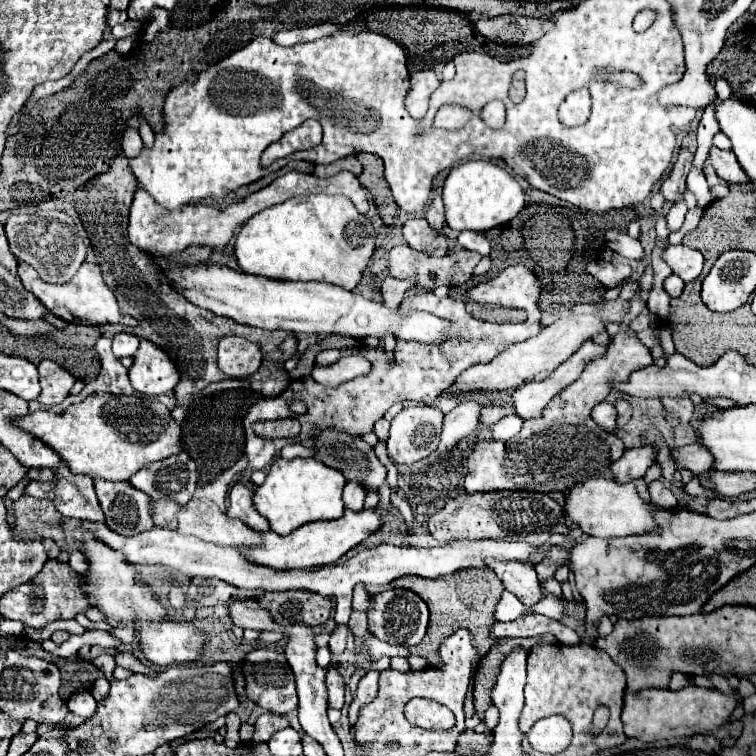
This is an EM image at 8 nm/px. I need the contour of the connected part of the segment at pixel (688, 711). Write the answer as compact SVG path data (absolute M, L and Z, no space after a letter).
M688 686L684 690L644 690L638 694L624 696L622 722L626 736L634 736L644 742L654 742L660 738L684 738L692 734L708 734L716 730L728 714L734 712L738 700L734 694L724 694L718 688L700 688Z

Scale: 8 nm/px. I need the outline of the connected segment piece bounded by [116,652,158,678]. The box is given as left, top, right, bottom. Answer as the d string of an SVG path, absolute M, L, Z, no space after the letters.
M118 652L116 654L116 664L118 666L122 666L122 668L126 668L126 670L130 670L130 672L134 672L134 674L142 674L142 676L148 676L148 678L156 678L158 676L158 672L152 668L152 666L144 666L136 656L132 656L132 654L122 654L122 652Z

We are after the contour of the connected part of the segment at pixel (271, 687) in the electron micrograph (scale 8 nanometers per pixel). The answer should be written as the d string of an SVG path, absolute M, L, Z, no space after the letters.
M252 650L246 654L244 660L244 674L246 674L246 694L252 702L256 702L260 708L274 712L274 714L290 714L296 710L298 698L296 698L296 688L294 688L294 676L290 672L290 666L286 658L282 656L282 650Z

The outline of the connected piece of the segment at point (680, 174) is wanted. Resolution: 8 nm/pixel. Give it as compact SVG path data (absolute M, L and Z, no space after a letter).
M682 148L680 154L678 154L678 160L674 164L674 170L670 172L670 176L664 180L662 188L660 188L660 194L664 196L666 202L670 204L676 204L684 198L684 192L686 192L686 176L690 172L690 166L692 166L692 152L688 148Z

